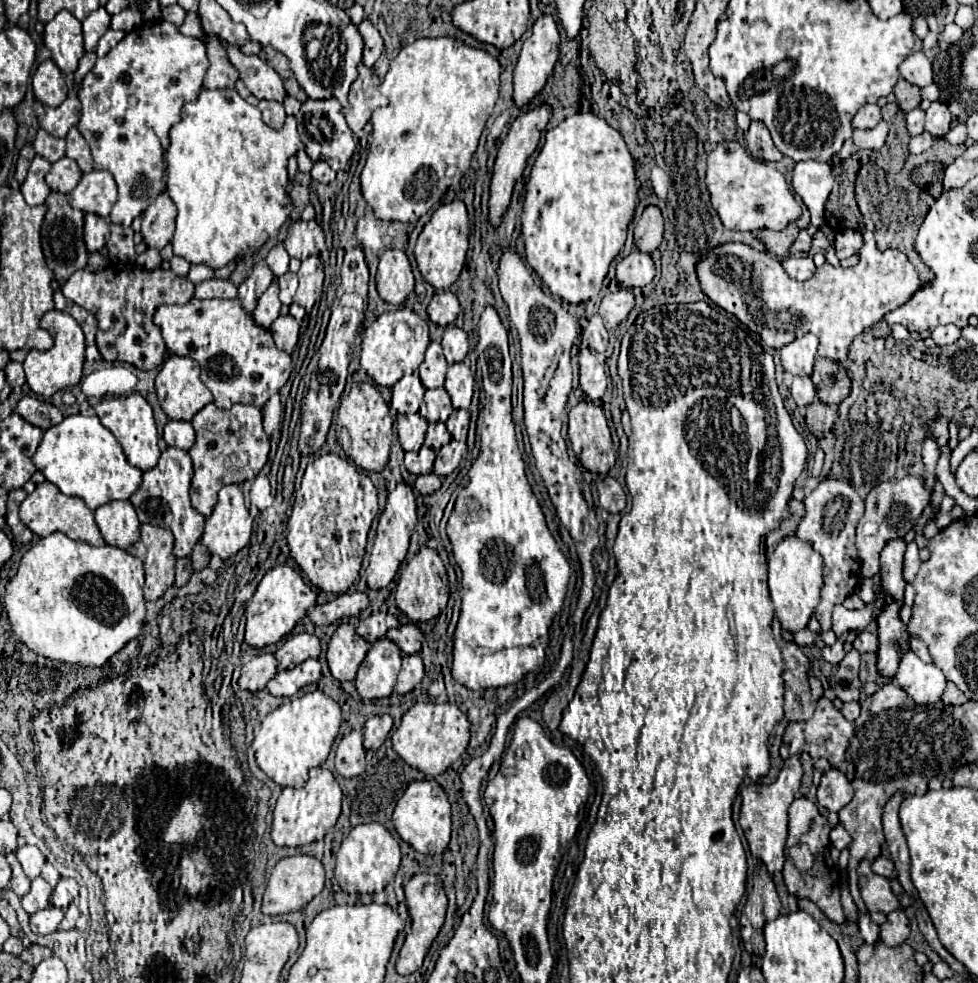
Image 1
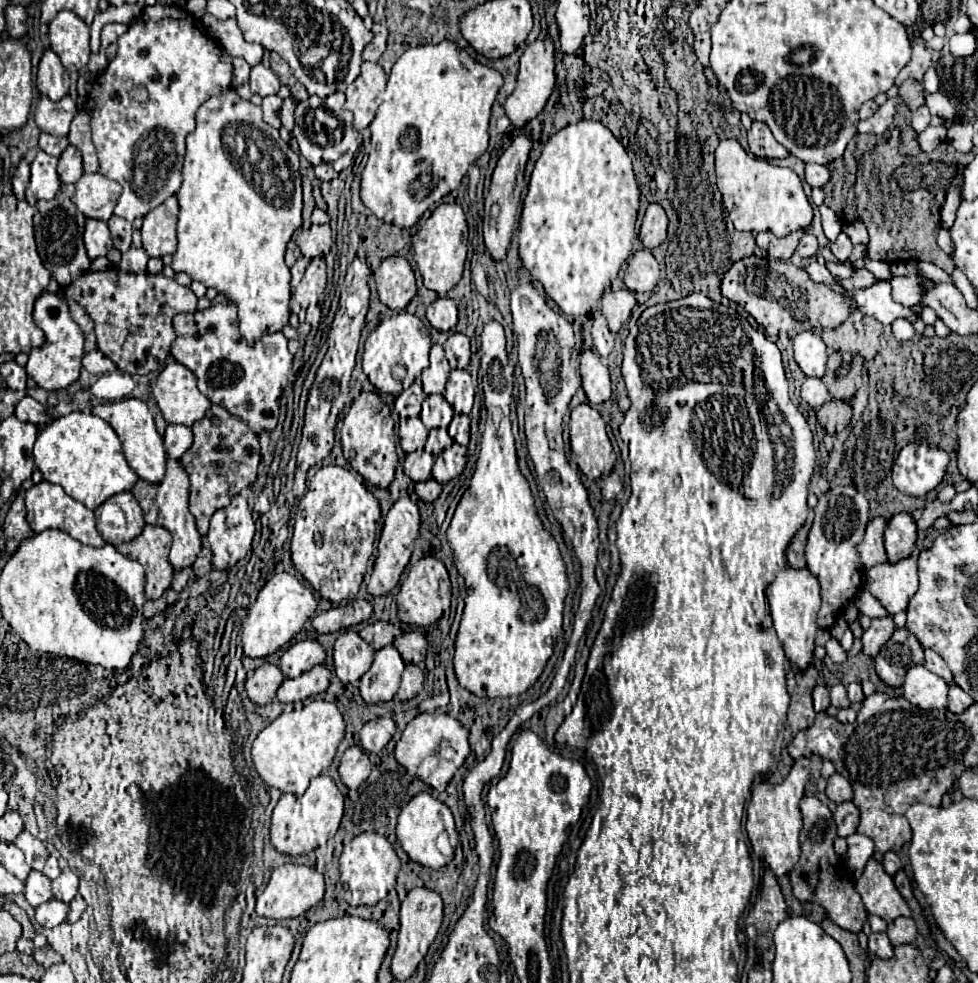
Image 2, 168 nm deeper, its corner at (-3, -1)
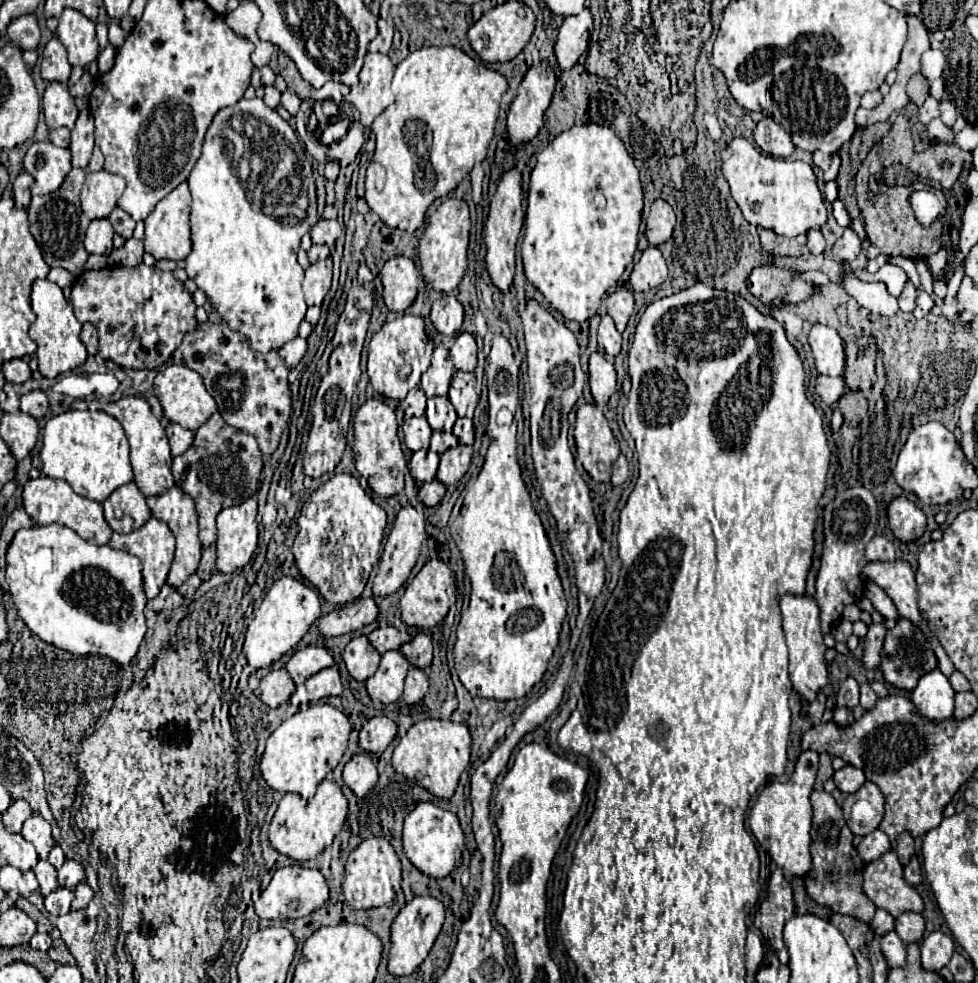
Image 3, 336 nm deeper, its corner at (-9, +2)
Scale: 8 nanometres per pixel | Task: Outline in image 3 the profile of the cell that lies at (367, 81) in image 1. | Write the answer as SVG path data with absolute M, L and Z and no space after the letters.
M367 53L359 75L359 85L351 87L351 93L347 95L347 101L361 113L363 127L371 127L373 119L395 103L395 89L391 87L394 71L395 65L387 55Z

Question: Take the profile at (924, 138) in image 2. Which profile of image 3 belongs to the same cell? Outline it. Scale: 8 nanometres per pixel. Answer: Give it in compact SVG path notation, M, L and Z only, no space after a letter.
M941 101L941 121L947 125L947 127L951 127L953 123L955 123L955 119L957 119L957 113L955 113L955 105L951 103L951 101Z

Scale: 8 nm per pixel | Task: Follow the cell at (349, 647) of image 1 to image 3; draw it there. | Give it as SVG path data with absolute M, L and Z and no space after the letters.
M365 635L353 637L343 651L343 661L347 665L347 671L357 681L367 681L377 671L379 659L381 659L379 651L369 643Z

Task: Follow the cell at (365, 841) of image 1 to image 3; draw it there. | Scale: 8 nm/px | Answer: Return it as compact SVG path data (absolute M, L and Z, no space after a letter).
M371 837L351 851L345 865L343 895L355 909L371 909L391 903L399 887L401 887L401 861L387 839Z

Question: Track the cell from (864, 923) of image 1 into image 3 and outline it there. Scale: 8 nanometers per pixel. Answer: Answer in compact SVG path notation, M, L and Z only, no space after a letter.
M895 931L881 937L883 957L889 967L903 967L905 965L905 943L899 939Z

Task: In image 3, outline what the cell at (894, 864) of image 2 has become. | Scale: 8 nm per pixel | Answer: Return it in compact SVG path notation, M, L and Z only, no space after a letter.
M901 833L899 837L897 837L897 855L899 855L899 863L901 865L907 865L909 863L909 859L911 859L911 855L913 855L913 837L909 835L909 833Z

